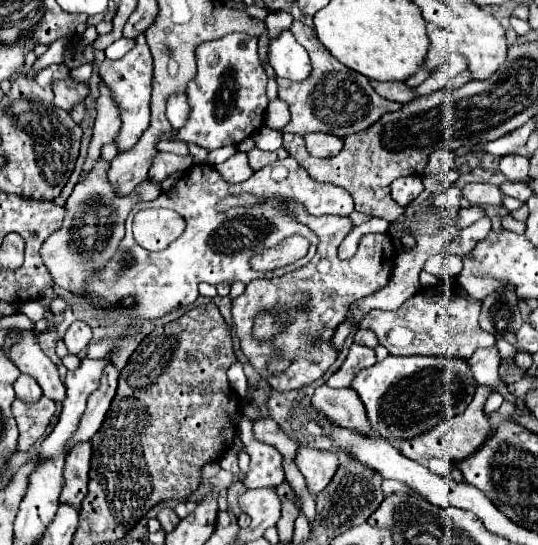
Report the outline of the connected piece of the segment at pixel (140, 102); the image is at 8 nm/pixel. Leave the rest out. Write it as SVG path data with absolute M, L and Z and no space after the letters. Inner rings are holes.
M138 34L136 46L122 56L120 60L104 60L100 66L100 78L112 88L114 98L120 106L120 118L122 118L122 130L116 138L116 144L120 150L128 150L134 146L134 142L142 136L142 132L150 124L150 94L152 94L152 56L150 48L146 46L146 36Z

